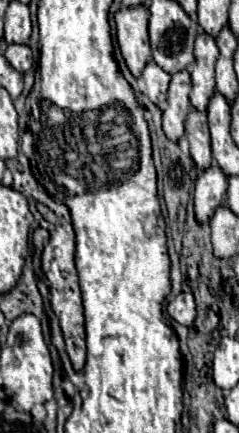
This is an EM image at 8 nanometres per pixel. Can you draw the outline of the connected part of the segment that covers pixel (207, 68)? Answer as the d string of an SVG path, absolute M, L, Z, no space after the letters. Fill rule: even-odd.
M206 32L198 34L196 48L194 48L194 62L190 64L190 74L192 74L190 102L196 110L204 110L208 106L208 100L214 94L216 58L218 58L216 38L206 34Z

